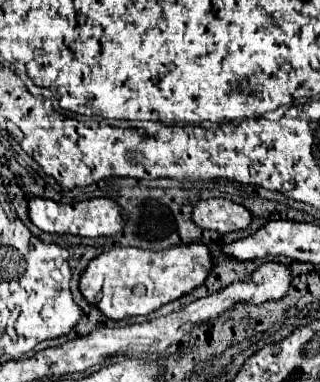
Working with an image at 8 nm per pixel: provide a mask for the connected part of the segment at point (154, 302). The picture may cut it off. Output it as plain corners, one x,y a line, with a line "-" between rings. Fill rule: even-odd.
202,243
190,247
170,247
170,251
154,253
134,247
116,247
94,257
80,275
80,293
104,317
122,321
126,317
148,315
162,305
200,287
212,269
210,251

